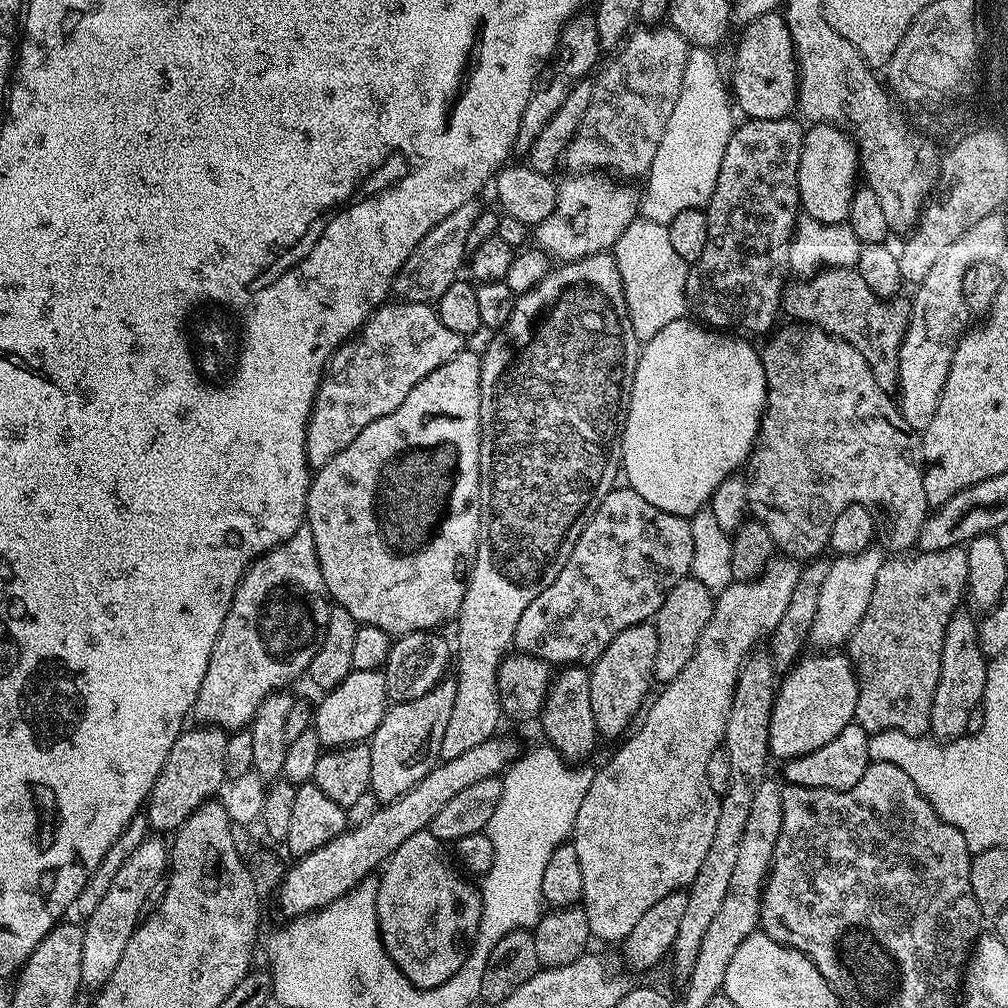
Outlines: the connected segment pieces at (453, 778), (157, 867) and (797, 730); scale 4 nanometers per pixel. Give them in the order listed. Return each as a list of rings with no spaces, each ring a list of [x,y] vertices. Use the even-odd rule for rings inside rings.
[[[505,734],[491,736],[486,742],[474,746],[474,750],[466,750],[458,758],[440,760],[436,767],[418,782],[406,794],[396,800],[381,803],[380,808],[362,826],[351,826],[340,836],[336,836],[326,846],[318,846],[310,854],[299,857],[292,869],[283,873],[278,884],[280,892],[280,908],[285,917],[307,916],[319,908],[344,896],[352,891],[357,884],[361,884],[367,876],[373,875],[410,838],[410,834],[425,831],[432,820],[454,798],[454,794],[462,794],[474,782],[496,778],[501,775],[521,755],[519,748],[510,737]]]
[[[149,838],[122,862],[122,867],[118,869],[118,875],[114,882],[106,890],[106,895],[102,897],[102,903],[90,914],[90,918],[83,921],[82,927],[84,937],[82,938],[82,978],[81,985],[85,989],[99,990],[104,987],[105,982],[114,974],[118,961],[121,960],[123,952],[126,950],[126,942],[136,933],[138,925],[141,923],[139,910],[141,903],[145,900],[150,886],[165,875],[170,864],[170,848],[155,838]]]
[[[820,650],[812,655],[816,656],[805,655],[783,673],[776,690],[776,699],[772,701],[768,750],[775,759],[777,756],[780,762],[793,760],[802,754],[810,754],[810,750],[818,750],[818,746],[826,746],[826,742],[838,738],[838,734],[842,734],[842,730],[846,730],[846,726],[853,723],[856,715],[858,686],[856,670],[851,660],[840,650]]]

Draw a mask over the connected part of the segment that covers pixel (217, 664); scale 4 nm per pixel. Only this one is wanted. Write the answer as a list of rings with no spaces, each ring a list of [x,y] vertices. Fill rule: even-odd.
[[[305,522],[298,526],[298,530],[294,530],[294,534],[290,534],[290,538],[286,542],[282,542],[277,548],[271,548],[269,552],[265,552],[262,556],[257,556],[248,571],[245,572],[240,580],[239,586],[232,599],[230,610],[226,614],[226,618],[222,622],[222,630],[218,634],[218,638],[214,642],[214,650],[210,654],[210,666],[206,666],[206,678],[202,678],[202,686],[198,690],[198,698],[194,702],[191,715],[197,716],[199,723],[204,726],[215,726],[225,730],[244,730],[249,727],[254,718],[254,714],[258,710],[258,706],[262,706],[262,702],[271,692],[279,692],[287,689],[288,684],[295,682],[299,676],[303,677],[307,673],[310,662],[314,658],[314,654],[318,654],[318,646],[322,646],[322,638],[324,637],[324,627],[328,621],[328,613],[330,611],[330,597],[328,595],[328,587],[322,578],[322,570],[320,563],[316,557],[316,547],[314,546],[314,534],[310,530],[310,526]]]

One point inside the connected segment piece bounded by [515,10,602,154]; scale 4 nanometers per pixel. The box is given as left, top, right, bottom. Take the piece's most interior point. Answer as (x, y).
(578, 49)

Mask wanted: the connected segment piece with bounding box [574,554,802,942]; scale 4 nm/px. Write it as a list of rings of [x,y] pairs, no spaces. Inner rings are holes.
[[[780,554],[769,560],[755,578],[737,580],[730,587],[723,589],[715,597],[710,622],[706,622],[706,630],[702,630],[702,638],[698,638],[694,658],[690,658],[690,662],[686,662],[686,666],[682,669],[682,674],[678,674],[678,678],[674,678],[659,689],[661,692],[657,694],[656,701],[654,701],[654,696],[651,703],[647,705],[646,715],[639,721],[640,729],[636,733],[633,731],[623,741],[625,744],[600,769],[598,767],[595,769],[590,782],[590,790],[586,790],[586,798],[582,798],[582,806],[578,806],[574,843],[578,850],[578,862],[582,865],[582,907],[586,914],[586,922],[590,922],[590,930],[597,941],[599,939],[624,941],[630,934],[630,930],[634,930],[634,926],[638,926],[642,914],[646,914],[646,910],[650,910],[650,906],[654,906],[654,902],[666,898],[666,894],[671,892],[687,889],[698,874],[698,866],[702,866],[702,858],[706,858],[706,849],[710,847],[710,841],[714,838],[714,829],[718,823],[718,810],[720,809],[720,797],[714,794],[714,790],[710,790],[710,781],[706,778],[706,762],[710,762],[710,754],[714,754],[714,750],[724,743],[726,718],[730,718],[730,702],[734,702],[734,686],[738,682],[740,668],[744,665],[747,656],[759,645],[756,643],[760,639],[763,641],[765,638],[771,637],[778,622],[782,622],[782,614],[786,614],[786,610],[790,606],[790,598],[794,598],[794,586],[798,586],[801,567],[801,561],[794,560],[787,554]]]

